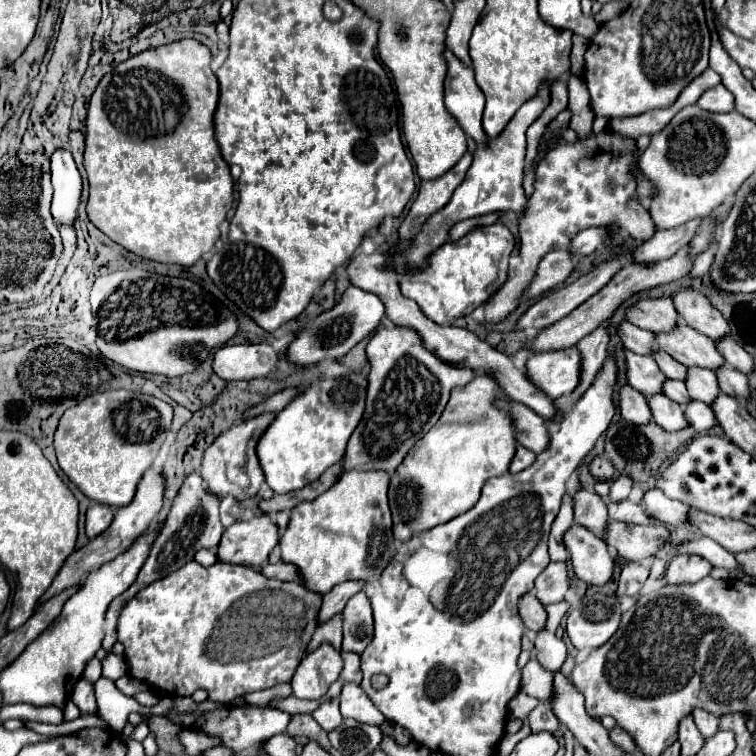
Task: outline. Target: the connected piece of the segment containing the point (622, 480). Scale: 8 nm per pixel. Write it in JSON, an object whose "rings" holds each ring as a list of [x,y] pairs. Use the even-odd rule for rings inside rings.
{"rings":[[[619,475],[617,479],[615,479],[615,483],[611,483],[611,499],[613,501],[621,501],[621,499],[627,499],[627,495],[629,495],[629,491],[631,491],[631,485],[633,485],[633,481],[625,475]]]}

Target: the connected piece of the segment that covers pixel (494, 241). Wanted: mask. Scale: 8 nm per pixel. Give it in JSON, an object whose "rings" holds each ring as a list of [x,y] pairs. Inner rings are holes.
{"rings":[[[505,225],[479,227],[459,241],[449,241],[439,247],[431,255],[425,271],[401,277],[401,291],[405,291],[405,297],[417,301],[421,311],[435,323],[447,325],[453,319],[467,317],[505,283],[505,271],[513,245],[515,239]]]}

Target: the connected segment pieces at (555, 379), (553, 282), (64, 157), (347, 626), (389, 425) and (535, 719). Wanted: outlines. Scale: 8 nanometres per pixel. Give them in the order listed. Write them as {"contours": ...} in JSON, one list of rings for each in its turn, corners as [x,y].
{"contours":[[[[575,347],[565,351],[533,353],[527,359],[527,379],[547,397],[557,399],[569,395],[579,383],[581,355]]],[[[569,249],[551,251],[549,255],[545,255],[545,259],[541,259],[537,275],[525,297],[537,297],[543,295],[545,291],[555,289],[557,285],[565,283],[565,279],[573,273],[573,269],[575,263],[573,263],[573,253]]],[[[57,149],[57,153],[53,153],[51,175],[55,189],[53,205],[51,205],[53,219],[63,225],[73,225],[77,221],[77,209],[81,205],[83,179],[75,167],[69,149]]],[[[363,591],[349,599],[343,617],[343,651],[363,653],[373,639],[373,611]]],[[[379,327],[367,345],[371,363],[367,407],[361,423],[347,443],[343,471],[381,469],[395,471],[413,445],[439,421],[453,387],[465,387],[475,373],[437,359],[425,349],[421,335],[411,327]]],[[[539,703],[527,717],[527,723],[531,727],[533,733],[539,733],[539,731],[547,731],[547,733],[555,733],[559,731],[559,719],[553,715],[549,703]]]]}

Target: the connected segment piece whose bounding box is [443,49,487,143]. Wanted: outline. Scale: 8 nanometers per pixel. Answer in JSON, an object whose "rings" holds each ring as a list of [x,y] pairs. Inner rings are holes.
{"rings":[[[445,49],[443,59],[447,63],[445,77],[445,107],[459,121],[463,131],[473,137],[477,143],[485,141],[487,135],[481,127],[481,115],[485,97],[479,85],[475,83],[475,73],[469,65],[465,65],[453,51]]]}

